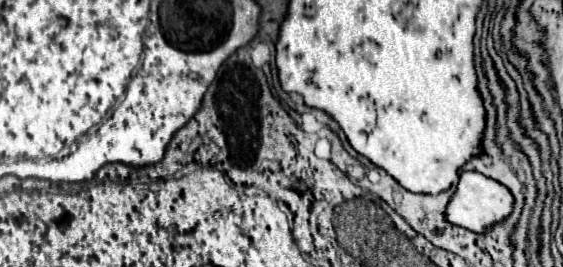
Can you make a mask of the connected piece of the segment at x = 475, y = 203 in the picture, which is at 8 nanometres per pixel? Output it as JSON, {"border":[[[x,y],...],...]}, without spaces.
{"border":[[[464,171],[460,173],[460,181],[456,187],[454,197],[448,203],[448,221],[456,223],[464,229],[470,229],[474,233],[486,233],[492,225],[502,223],[510,217],[514,209],[514,195],[508,187],[502,183],[496,183],[494,179],[488,179],[476,171]]]}

